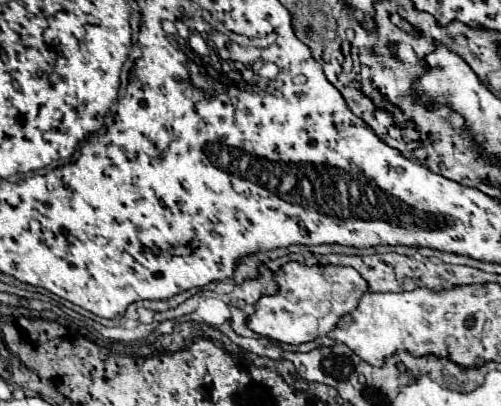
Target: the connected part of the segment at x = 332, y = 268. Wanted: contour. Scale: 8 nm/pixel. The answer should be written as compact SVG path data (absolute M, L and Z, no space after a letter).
M288 261L274 271L278 291L274 295L262 295L252 307L254 313L246 317L246 325L272 341L300 345L332 331L344 313L356 309L358 299L368 291L366 281L352 267L340 265L304 265Z

